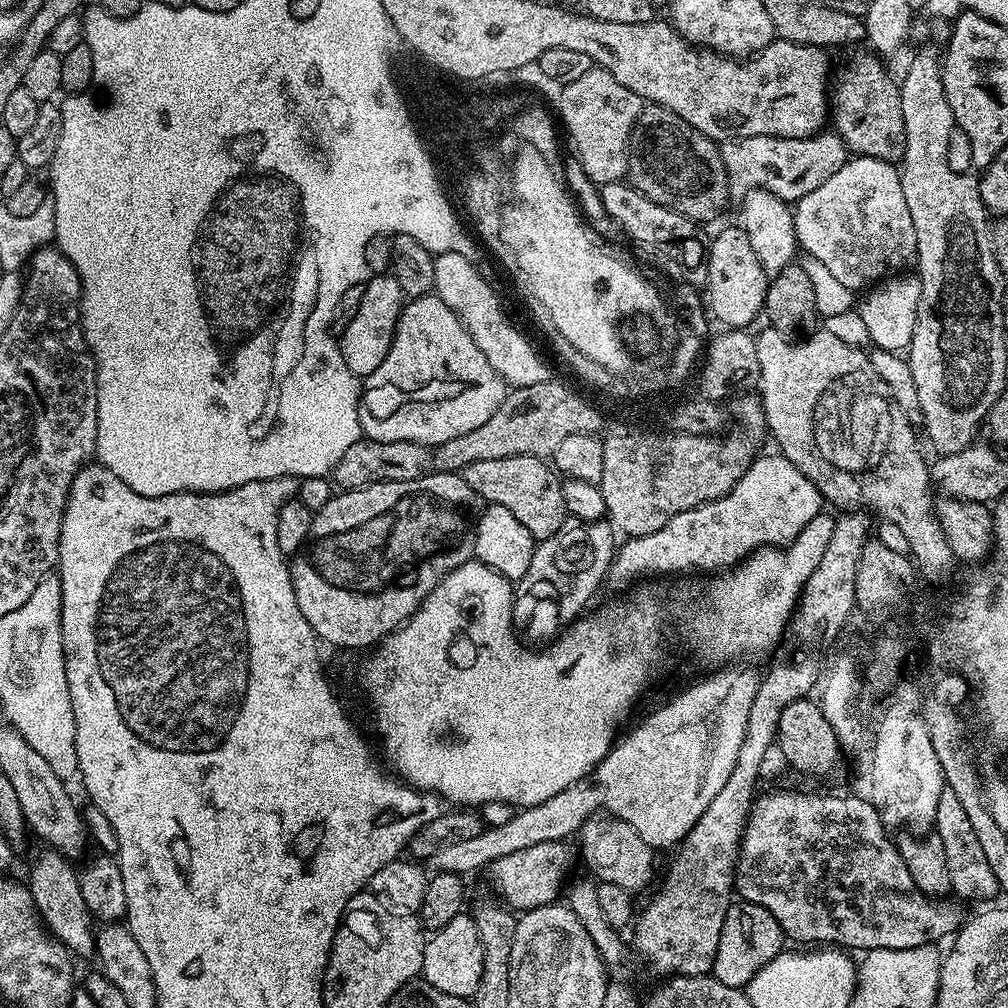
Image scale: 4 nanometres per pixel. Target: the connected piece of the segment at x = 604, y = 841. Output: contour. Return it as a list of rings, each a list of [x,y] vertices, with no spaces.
[[[597,814],[580,827],[579,840],[579,857],[581,854],[585,866],[593,872],[591,875],[599,883],[622,886],[626,891],[636,894],[639,893],[639,888],[644,888],[651,882],[654,850],[642,842],[642,838],[638,838],[638,830],[634,830],[634,826],[626,826],[626,822],[616,816]]]

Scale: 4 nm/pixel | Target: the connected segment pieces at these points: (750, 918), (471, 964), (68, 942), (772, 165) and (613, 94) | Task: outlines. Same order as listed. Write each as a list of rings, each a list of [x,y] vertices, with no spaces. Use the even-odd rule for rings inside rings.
[[[745,900],[733,902],[726,910],[726,922],[722,922],[722,938],[718,938],[718,954],[714,954],[711,975],[726,986],[744,988],[785,947],[786,937],[778,926],[774,914],[761,904],[751,904]]]
[[[467,911],[459,912],[446,926],[435,929],[424,941],[424,957],[420,967],[422,978],[434,990],[442,990],[442,994],[454,994],[471,998],[478,990],[478,982],[482,978],[482,938],[478,938],[478,926]]]
[[[43,850],[32,860],[32,869],[28,872],[26,887],[32,893],[32,902],[36,906],[43,927],[55,939],[59,940],[73,957],[91,957],[96,951],[96,932],[93,916],[88,912],[86,902],[82,902],[82,890],[78,890],[80,881],[77,869],[71,868],[69,857],[55,850]]]
[[[821,130],[815,136],[804,138],[755,136],[725,140],[720,144],[720,153],[728,175],[728,194],[736,202],[756,188],[770,190],[770,194],[789,202],[801,200],[806,194],[818,190],[830,174],[850,159],[848,147],[832,130]]]
[[[595,66],[582,78],[563,85],[559,92],[558,120],[563,135],[568,135],[566,148],[572,151],[577,166],[593,180],[593,185],[621,183],[628,175],[628,139],[642,111],[640,96],[626,90],[605,68]]]

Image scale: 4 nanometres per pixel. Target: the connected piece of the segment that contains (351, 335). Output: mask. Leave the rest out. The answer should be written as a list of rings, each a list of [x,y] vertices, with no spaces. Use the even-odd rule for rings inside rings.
[[[377,273],[371,275],[363,287],[362,301],[358,313],[350,320],[350,325],[338,338],[343,358],[354,375],[358,378],[369,376],[382,364],[389,353],[396,333],[397,320],[404,305],[401,286],[391,274]]]

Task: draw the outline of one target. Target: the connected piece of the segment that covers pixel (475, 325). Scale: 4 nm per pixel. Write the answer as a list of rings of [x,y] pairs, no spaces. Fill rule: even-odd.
[[[439,253],[434,259],[435,295],[446,302],[450,310],[454,310],[457,318],[464,323],[464,329],[470,334],[470,338],[474,338],[478,350],[482,350],[490,366],[493,366],[509,387],[534,386],[548,380],[550,372],[545,362],[531,342],[508,321],[508,316],[500,305],[499,294],[484,281],[483,274],[476,266],[462,254]]]

